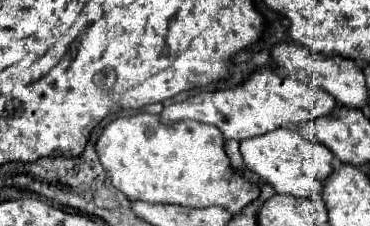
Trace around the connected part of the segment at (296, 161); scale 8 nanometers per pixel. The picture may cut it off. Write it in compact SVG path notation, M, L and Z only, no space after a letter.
M277 128L273 132L253 136L241 142L241 156L245 166L255 172L263 182L275 188L277 194L295 198L311 198L321 194L323 180L331 176L333 154L317 138L307 140L295 128Z

